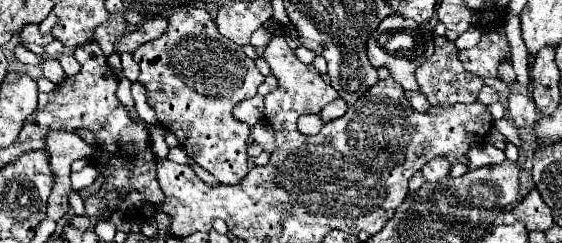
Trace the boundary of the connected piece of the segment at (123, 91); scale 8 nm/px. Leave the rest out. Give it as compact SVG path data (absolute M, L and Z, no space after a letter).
M123 77L119 82L118 89L116 95L120 102L125 106L128 110L129 115L133 121L140 120L136 110L134 100L131 95L131 82L126 78Z

